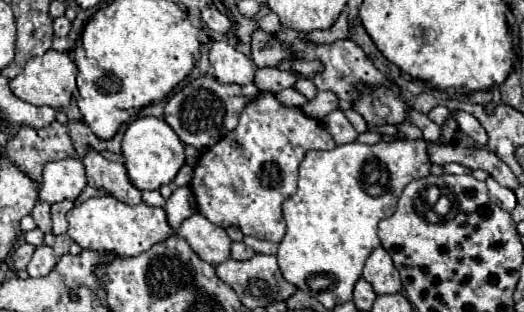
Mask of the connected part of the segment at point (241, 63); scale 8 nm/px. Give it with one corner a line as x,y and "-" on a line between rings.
218,41
210,47
210,65
214,69
214,77
220,83
246,85
254,79
252,61
226,41

